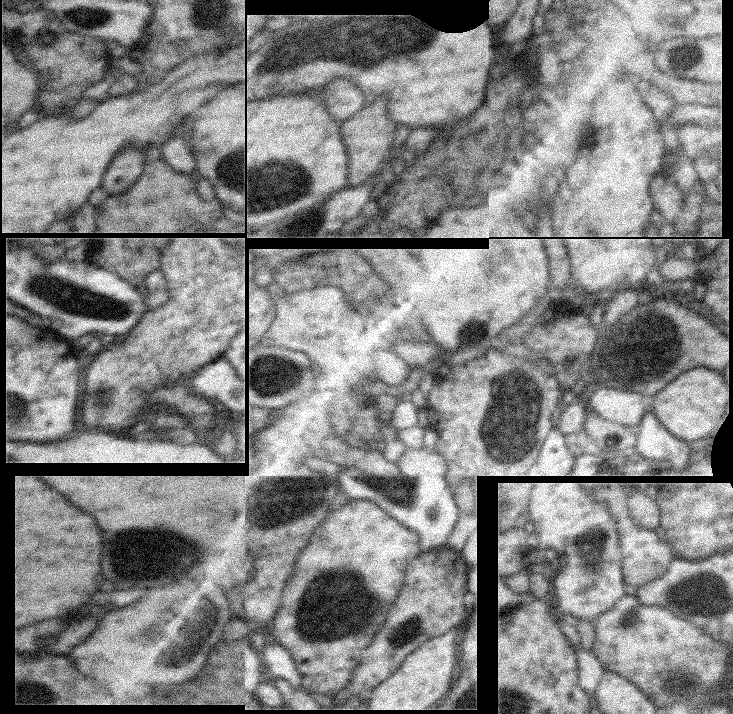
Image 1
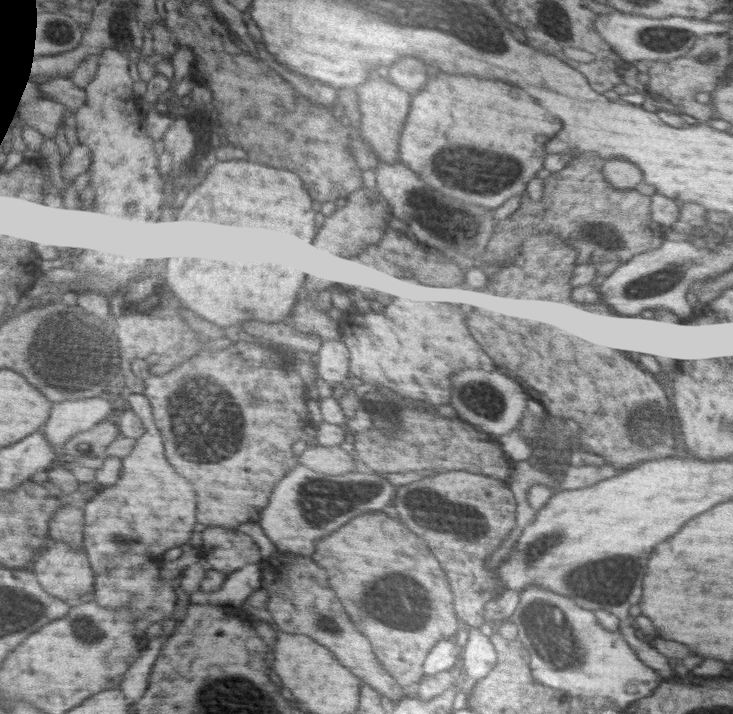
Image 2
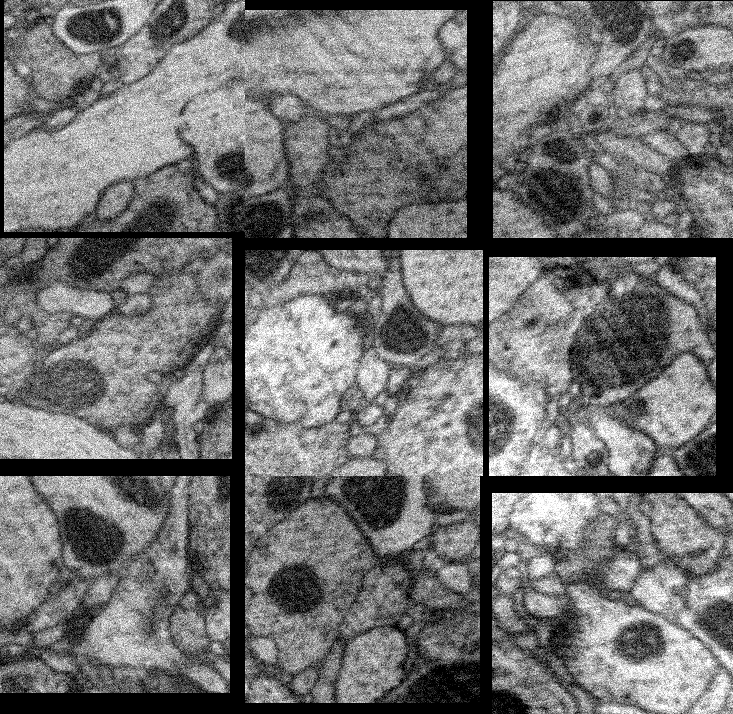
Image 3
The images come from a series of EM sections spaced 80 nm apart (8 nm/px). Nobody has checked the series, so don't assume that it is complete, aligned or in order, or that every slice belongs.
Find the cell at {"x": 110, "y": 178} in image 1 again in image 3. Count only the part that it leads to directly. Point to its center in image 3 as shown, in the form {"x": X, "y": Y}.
{"x": 113, "y": 201}

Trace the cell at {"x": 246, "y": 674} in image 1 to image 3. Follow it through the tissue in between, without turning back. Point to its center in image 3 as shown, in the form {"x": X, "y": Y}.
{"x": 220, "y": 610}

